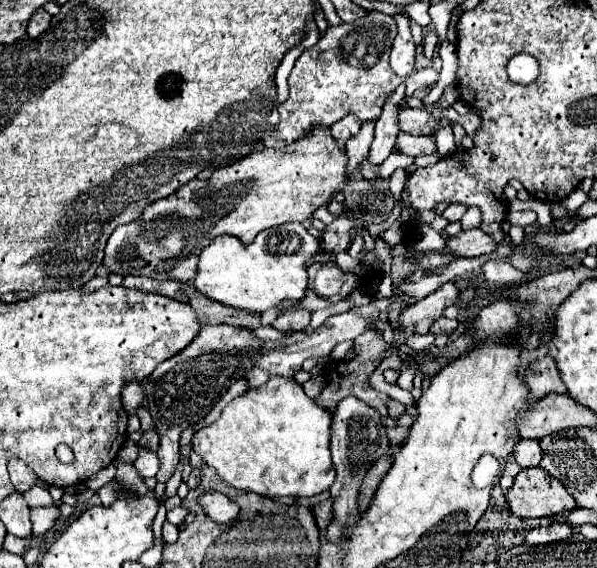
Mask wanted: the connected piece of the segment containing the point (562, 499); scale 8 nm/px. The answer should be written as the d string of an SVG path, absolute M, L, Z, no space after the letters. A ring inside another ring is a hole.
M527 467L507 491L509 511L517 517L549 517L575 509L565 487L541 467Z

